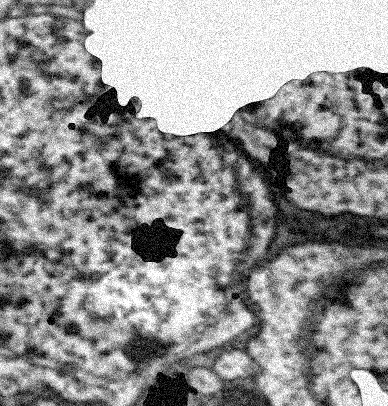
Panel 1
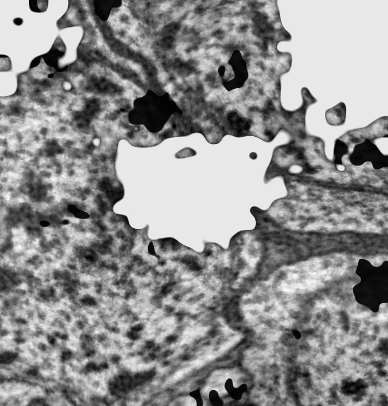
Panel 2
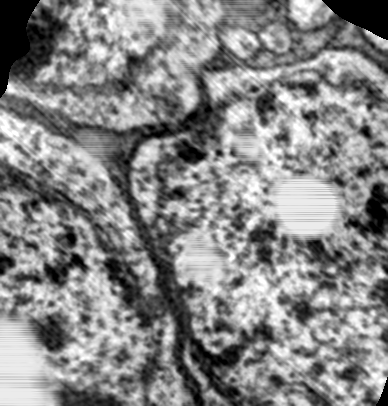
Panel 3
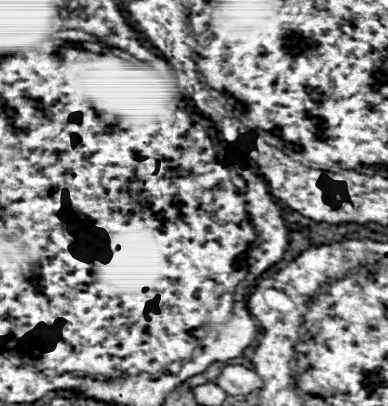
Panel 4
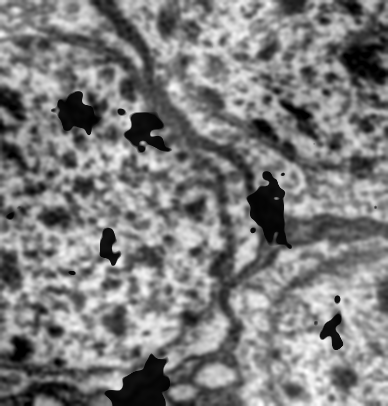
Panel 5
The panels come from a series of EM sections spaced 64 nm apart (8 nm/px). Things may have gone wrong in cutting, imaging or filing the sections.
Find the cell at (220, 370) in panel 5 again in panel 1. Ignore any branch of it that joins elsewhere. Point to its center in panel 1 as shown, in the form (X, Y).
(233, 364)

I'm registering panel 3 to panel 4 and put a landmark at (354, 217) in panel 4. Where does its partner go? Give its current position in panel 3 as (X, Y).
(61, 149)

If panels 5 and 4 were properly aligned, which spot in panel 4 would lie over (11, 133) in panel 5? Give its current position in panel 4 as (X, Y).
(26, 133)

